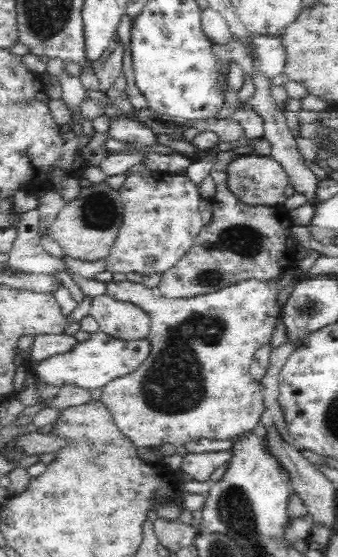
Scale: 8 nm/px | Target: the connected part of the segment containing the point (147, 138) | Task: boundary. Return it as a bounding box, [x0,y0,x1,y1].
[107,114,160,155]

